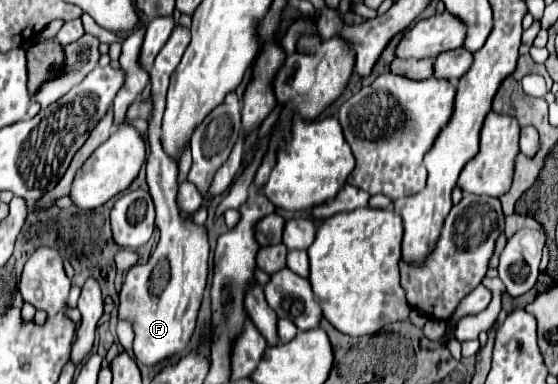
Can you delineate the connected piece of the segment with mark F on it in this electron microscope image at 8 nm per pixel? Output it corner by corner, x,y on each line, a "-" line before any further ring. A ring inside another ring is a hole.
177,25
169,37
169,41
163,45
163,49
159,51
159,55
155,57
155,65
151,69
151,95
153,95
153,105
155,105
155,113
153,119
149,123
149,133
147,133
147,141
149,141
149,155
147,155
147,185
149,185
149,193
155,201
155,211
157,211
157,227
161,231
161,241
157,245
155,251
167,251
167,261
169,261
169,279
167,283
161,287
159,295
151,293
149,287
149,277
153,273
153,269
157,267
155,261
147,261
145,265
137,265
133,269
129,269
125,283
121,287
121,303
119,303
119,319
133,319
135,321
135,343
133,343
133,353
135,359
143,365
155,365
175,353
179,353
181,349
185,349
185,345
191,339
191,333
195,329
195,321
197,321
197,309
201,303
201,295
207,283
207,259
209,259
209,241
207,241
207,231
205,227
197,227
195,223
191,223
191,219
183,219
179,215
179,207
177,207
177,163
167,157
167,153
161,147
159,141
159,131
161,131
161,117
163,117
163,109
165,109
165,95
167,95
167,87
169,87
169,77
175,71
175,67
179,65
181,57
183,57
183,49
187,49
187,41
191,39
191,31
183,25

